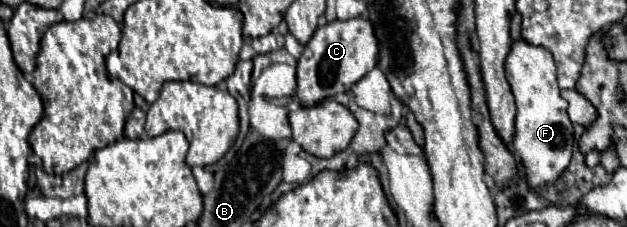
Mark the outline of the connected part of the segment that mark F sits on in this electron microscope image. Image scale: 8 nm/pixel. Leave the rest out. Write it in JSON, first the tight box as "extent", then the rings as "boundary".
{"extent":[504,39,574,187],"boundary":[[[518,39],[510,47],[504,69],[518,109],[516,137],[510,145],[512,153],[520,155],[530,187],[548,185],[568,167],[574,145],[574,131],[566,113],[568,103],[560,97],[560,87],[556,81],[556,63],[548,49]]]}

